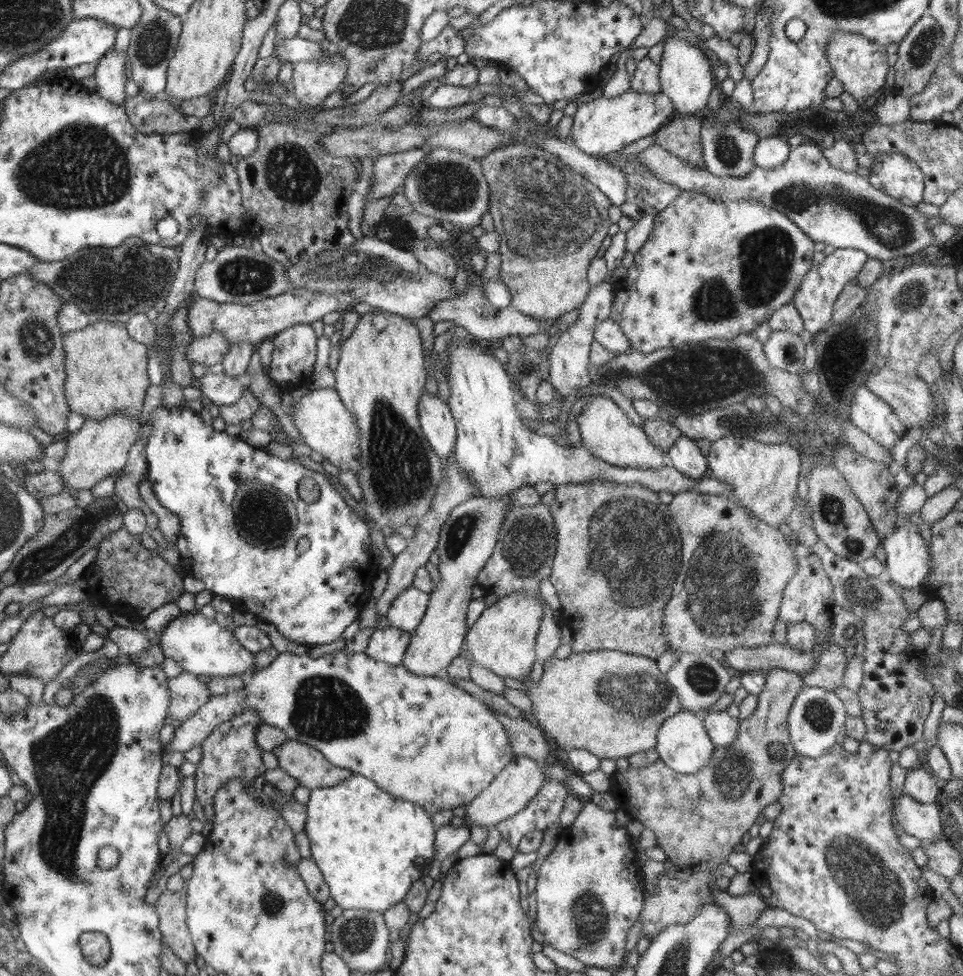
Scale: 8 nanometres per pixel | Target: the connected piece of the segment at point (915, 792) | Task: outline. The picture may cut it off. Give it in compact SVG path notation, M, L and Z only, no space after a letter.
M921 764L908 770L904 780L904 792L919 803L932 804L937 803L942 786L940 780Z

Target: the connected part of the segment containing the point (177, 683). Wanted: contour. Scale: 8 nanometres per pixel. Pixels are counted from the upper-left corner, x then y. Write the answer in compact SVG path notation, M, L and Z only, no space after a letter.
M182 671L177 677L168 679L170 690L170 706L168 715L174 723L188 720L211 695L208 686L201 682L198 675Z

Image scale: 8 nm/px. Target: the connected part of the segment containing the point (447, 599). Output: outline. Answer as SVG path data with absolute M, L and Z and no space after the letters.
M510 496L498 501L483 497L472 497L454 508L448 515L445 524L440 527L439 541L435 550L439 555L438 570L441 574L441 580L437 586L434 586L434 590L430 594L430 600L422 622L418 624L418 628L410 635L410 641L401 664L412 674L434 677L442 675L452 660L464 650L464 642L469 629L465 620L468 605L472 600L472 588L477 583L478 573L490 558L498 542L498 532L500 532L506 512L508 512Z

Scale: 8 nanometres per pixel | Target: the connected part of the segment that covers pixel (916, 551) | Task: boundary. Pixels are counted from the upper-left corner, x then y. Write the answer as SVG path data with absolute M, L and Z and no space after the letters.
M899 523L882 539L886 551L885 577L899 588L916 590L930 572L930 552L920 532Z

